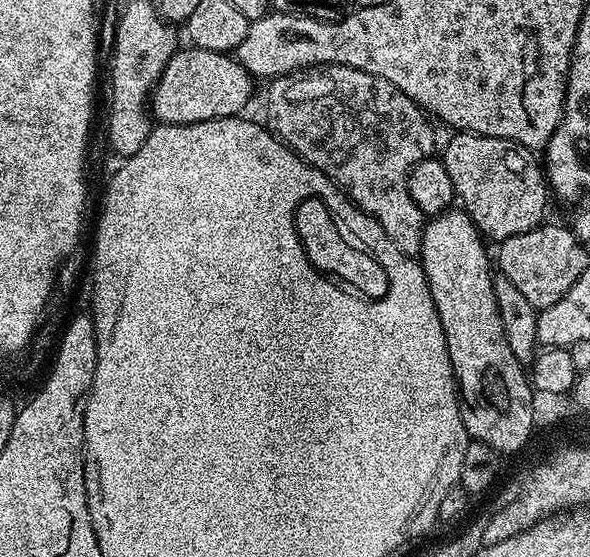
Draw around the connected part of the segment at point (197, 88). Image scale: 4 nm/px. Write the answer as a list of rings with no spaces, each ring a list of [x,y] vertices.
[[[196,47],[188,48],[178,48],[177,54],[169,60],[167,67],[163,67],[163,73],[159,75],[157,86],[151,94],[152,116],[162,125],[186,125],[244,114],[245,104],[253,97],[255,78],[237,62],[236,56]]]

